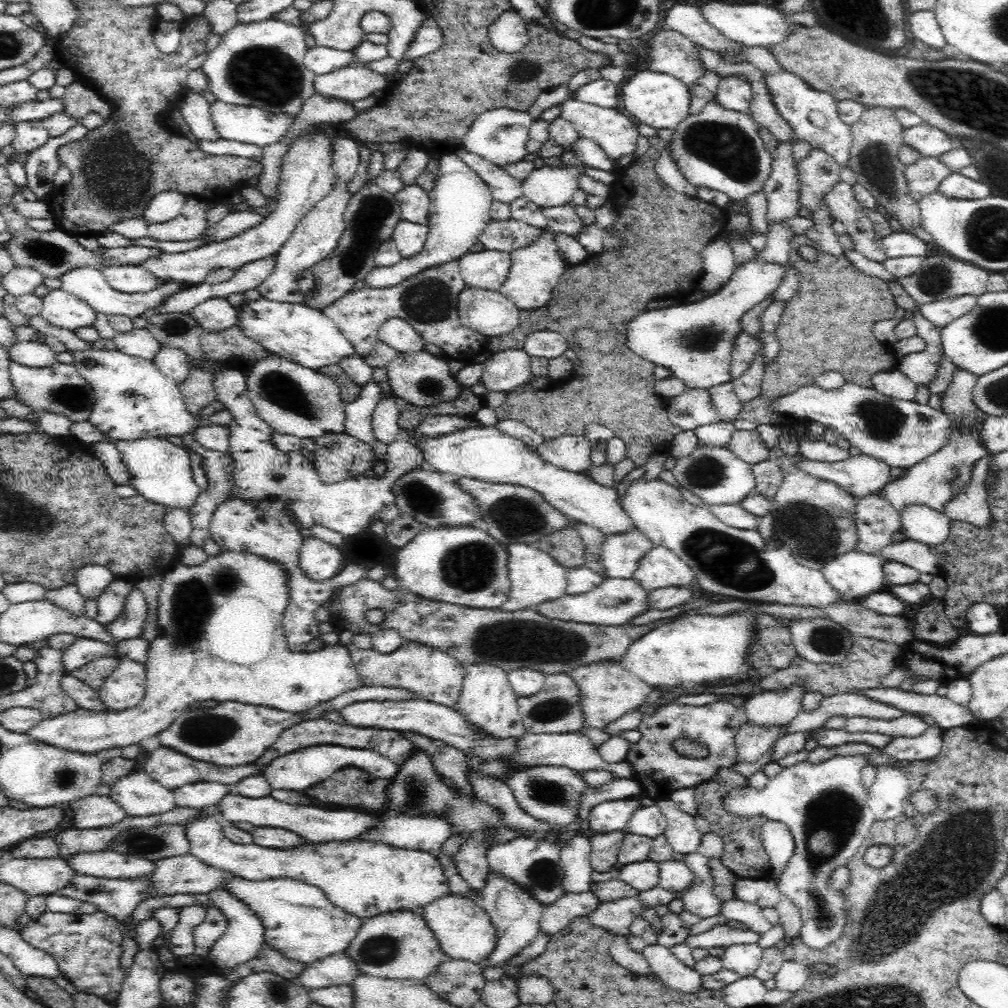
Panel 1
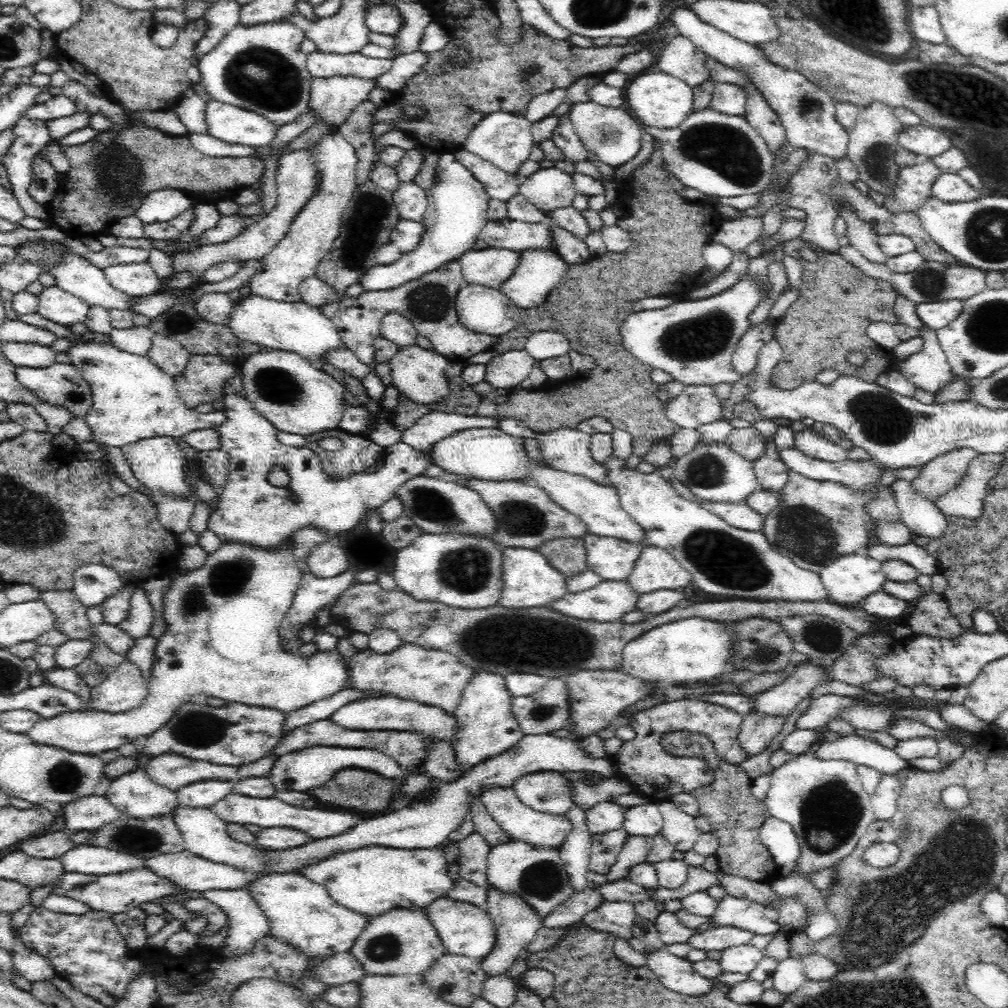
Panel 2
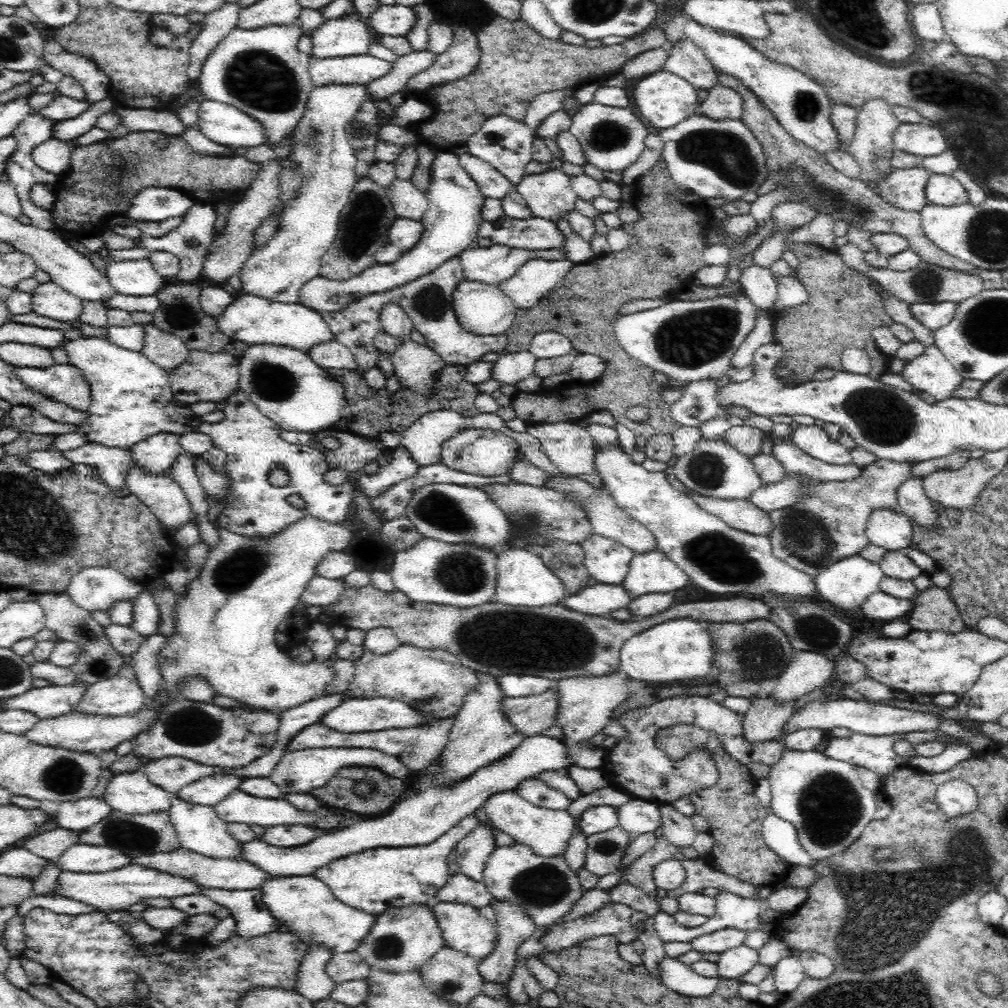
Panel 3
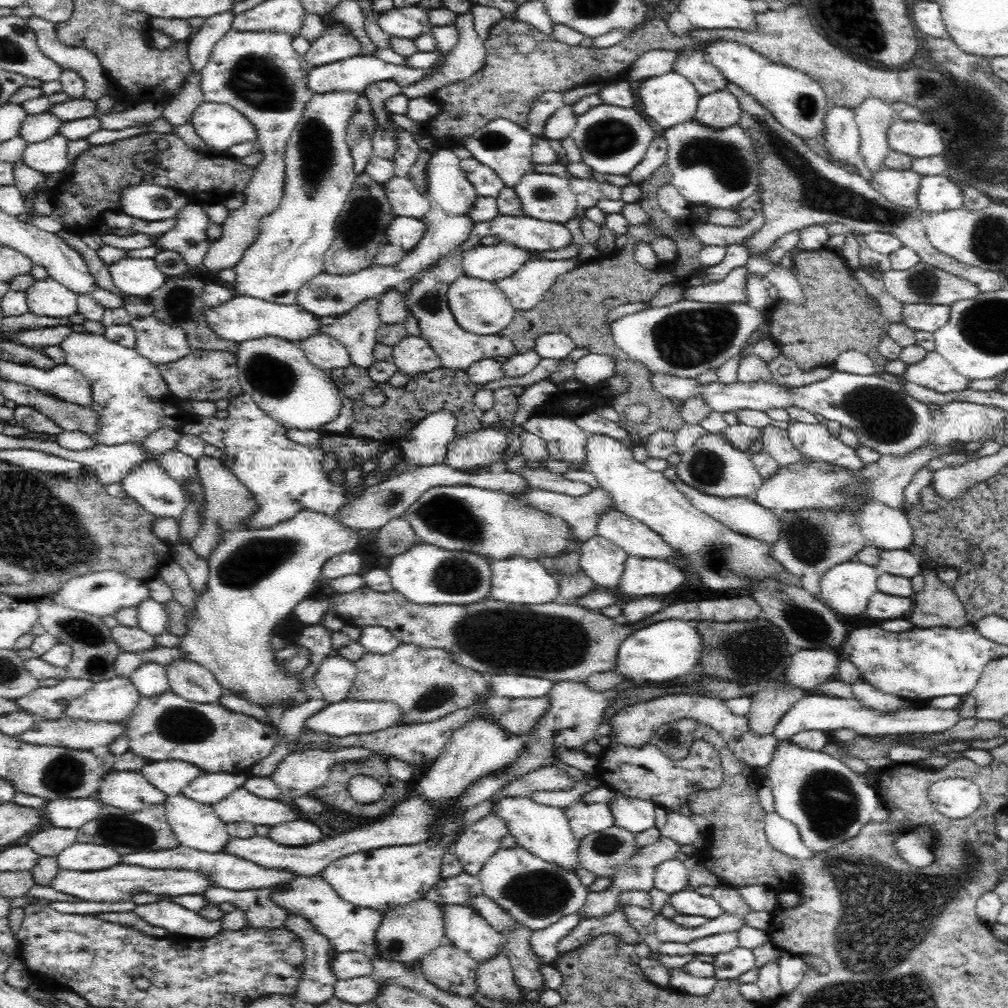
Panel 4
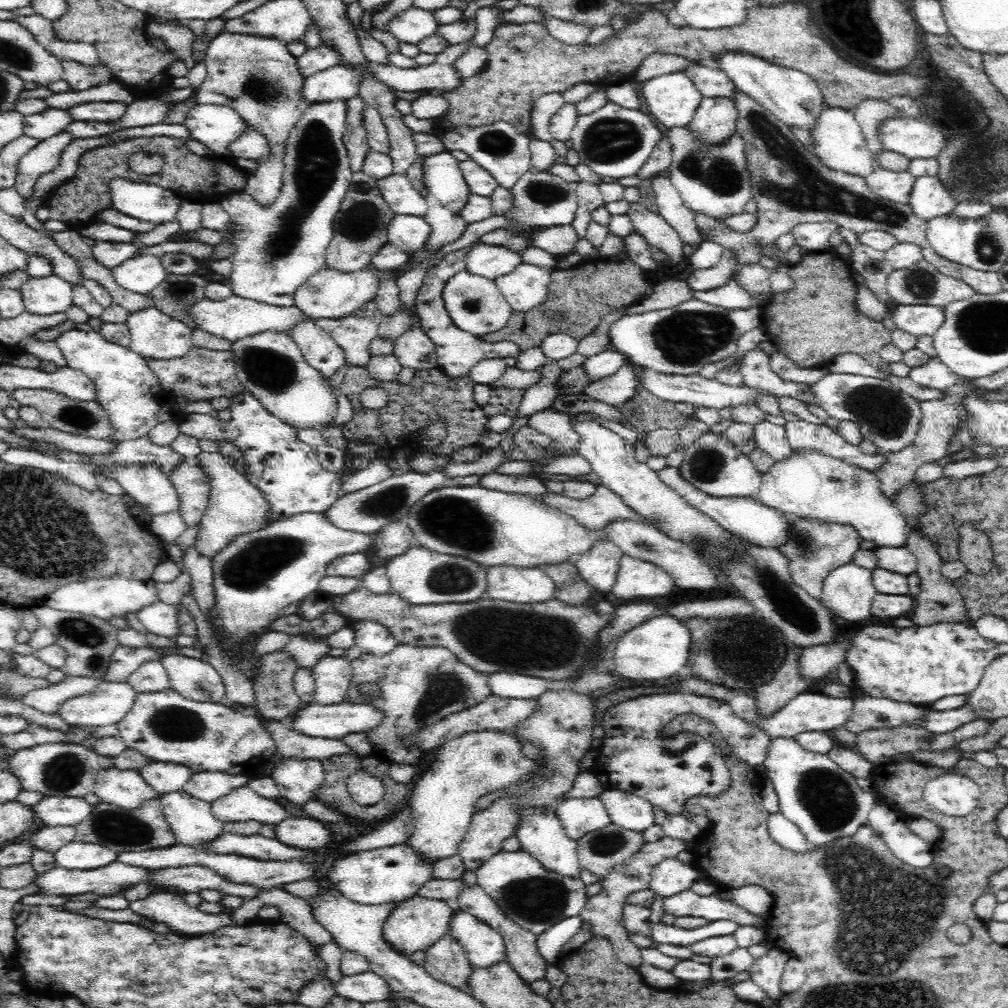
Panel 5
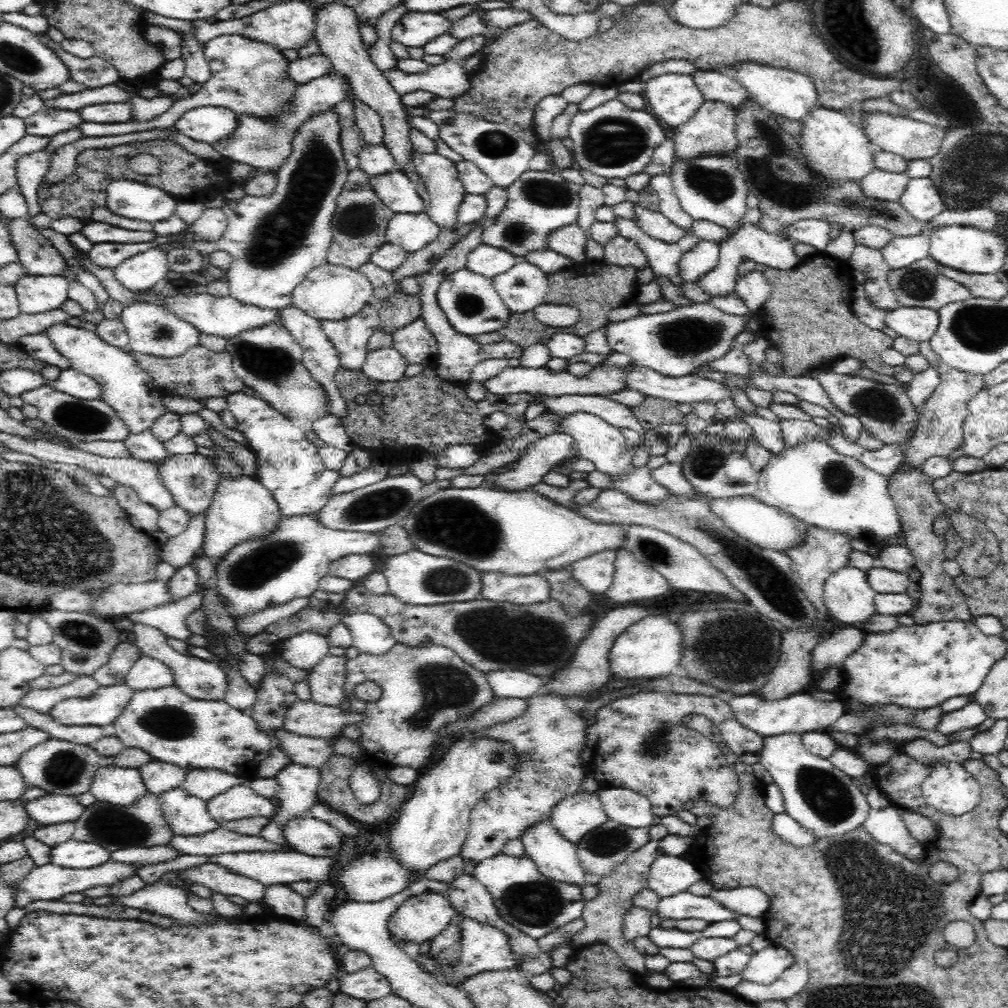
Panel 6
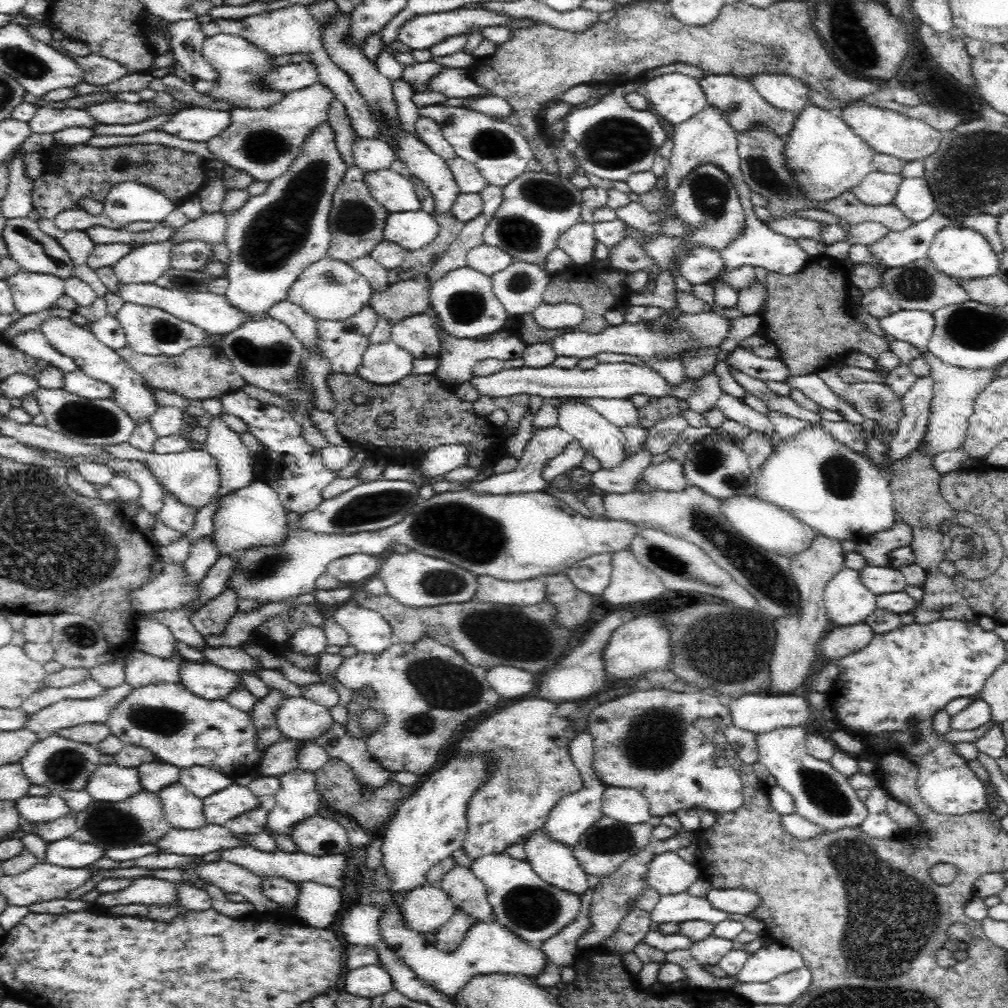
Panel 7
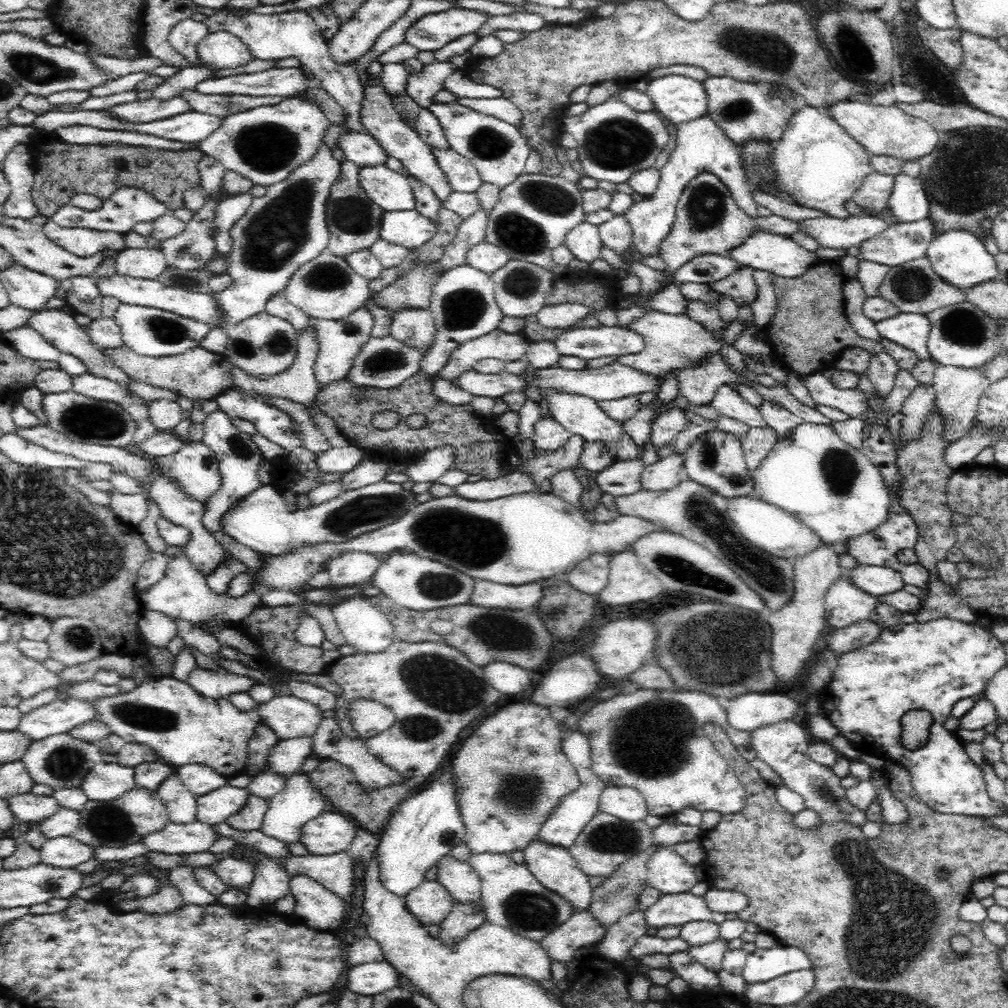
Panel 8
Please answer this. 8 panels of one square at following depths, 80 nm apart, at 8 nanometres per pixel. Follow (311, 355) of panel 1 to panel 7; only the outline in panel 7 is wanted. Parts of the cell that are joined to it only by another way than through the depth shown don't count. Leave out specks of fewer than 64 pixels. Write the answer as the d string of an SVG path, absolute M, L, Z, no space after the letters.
M120 283L119 285L118 295L120 295L119 298L124 300L125 303L130 302L132 304L159 308L184 322L196 325L206 333L206 336L230 334L248 321L255 321L256 319L268 317L267 313L246 314L245 312L238 310L235 306L232 306L228 299L226 299L226 296L219 296L209 291L170 291L166 288L159 288L158 286L155 286L154 283L128 284L128 286Z

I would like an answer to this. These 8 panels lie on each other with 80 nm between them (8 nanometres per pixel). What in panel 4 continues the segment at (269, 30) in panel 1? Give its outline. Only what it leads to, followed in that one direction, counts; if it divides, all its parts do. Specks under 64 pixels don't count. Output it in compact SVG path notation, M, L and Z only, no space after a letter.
M230 30L212 50L210 59L200 73L200 89L206 102L229 104L239 110L255 126L258 142L256 146L264 153L264 160L255 167L248 186L242 192L244 204L236 210L229 210L222 224L222 232L218 239L211 241L210 248L204 257L202 266L205 266L208 274L219 276L224 269L234 269L244 256L247 248L250 248L256 240L261 218L271 215L278 208L283 197L285 183L285 149L290 139L293 128L303 117L306 105L313 93L308 85L310 67L307 65L306 56L298 54L292 47L296 35L278 31L239 32Z

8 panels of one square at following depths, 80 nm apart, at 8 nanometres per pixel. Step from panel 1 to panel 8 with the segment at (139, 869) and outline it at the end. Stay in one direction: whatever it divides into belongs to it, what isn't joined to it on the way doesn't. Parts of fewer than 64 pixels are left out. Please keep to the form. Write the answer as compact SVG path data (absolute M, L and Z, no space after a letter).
M72 836L48 839L40 850L42 863L56 868L74 869L93 858L94 847Z

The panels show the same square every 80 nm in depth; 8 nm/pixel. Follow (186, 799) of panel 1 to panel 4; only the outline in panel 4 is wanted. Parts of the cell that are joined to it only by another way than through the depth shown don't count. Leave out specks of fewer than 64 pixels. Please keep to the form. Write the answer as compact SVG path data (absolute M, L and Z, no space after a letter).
M226 772L202 774L181 790L182 795L200 804L215 805L231 792L243 786L248 776L242 773Z

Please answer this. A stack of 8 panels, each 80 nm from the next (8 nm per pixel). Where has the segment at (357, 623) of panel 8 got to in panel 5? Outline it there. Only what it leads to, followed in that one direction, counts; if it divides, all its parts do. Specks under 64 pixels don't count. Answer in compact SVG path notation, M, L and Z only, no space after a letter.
M358 622L354 626L356 643L364 653L374 656L388 654L399 643L382 624L376 622Z

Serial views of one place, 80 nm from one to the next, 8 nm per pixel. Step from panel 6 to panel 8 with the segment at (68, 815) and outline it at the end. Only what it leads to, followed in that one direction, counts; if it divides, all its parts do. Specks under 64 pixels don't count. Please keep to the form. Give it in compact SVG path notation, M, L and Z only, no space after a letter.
M31 792L16 795L7 801L15 818L34 825L37 825L42 819L53 815L62 807L52 795L34 795Z

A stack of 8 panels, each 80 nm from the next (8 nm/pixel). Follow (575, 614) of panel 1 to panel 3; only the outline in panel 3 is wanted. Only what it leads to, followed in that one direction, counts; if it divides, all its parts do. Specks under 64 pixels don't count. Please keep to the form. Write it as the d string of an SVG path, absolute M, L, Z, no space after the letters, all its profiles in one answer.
M597 582L595 585L582 588L576 594L566 596L559 604L580 614L612 618L612 612L622 610L622 608L627 609L634 598L622 583Z

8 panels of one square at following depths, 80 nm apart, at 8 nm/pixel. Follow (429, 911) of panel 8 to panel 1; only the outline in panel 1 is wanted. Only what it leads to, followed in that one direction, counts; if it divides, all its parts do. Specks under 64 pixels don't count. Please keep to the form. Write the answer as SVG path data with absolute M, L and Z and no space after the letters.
M396 911L362 919L358 934L344 953L352 957L359 973L390 980L423 982L449 959L440 949L434 933L428 929L419 911Z

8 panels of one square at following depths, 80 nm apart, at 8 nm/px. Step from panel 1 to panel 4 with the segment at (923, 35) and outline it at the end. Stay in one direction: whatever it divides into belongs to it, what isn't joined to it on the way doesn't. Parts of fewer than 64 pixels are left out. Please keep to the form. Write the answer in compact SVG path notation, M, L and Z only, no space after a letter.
M916 1L912 8L916 29L930 38L952 38L941 18L937 2Z

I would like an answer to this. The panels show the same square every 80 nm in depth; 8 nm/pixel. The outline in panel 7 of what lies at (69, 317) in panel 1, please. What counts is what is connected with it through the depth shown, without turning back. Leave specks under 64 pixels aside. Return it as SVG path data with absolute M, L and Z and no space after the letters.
M24 270L13 274L8 284L14 296L16 311L21 315L34 314L56 306L56 301L66 294L64 281L54 275Z

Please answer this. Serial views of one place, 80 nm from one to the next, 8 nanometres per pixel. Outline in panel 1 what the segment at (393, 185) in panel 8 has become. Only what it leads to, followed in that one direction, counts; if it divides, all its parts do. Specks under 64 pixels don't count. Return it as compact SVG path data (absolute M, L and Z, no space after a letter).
M416 184L405 186L395 197L400 203L402 219L427 226L430 212L429 193Z

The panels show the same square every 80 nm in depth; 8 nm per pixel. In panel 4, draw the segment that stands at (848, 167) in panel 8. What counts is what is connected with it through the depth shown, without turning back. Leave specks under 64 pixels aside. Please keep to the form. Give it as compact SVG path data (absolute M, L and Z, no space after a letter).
M830 105L824 117L824 124L823 144L830 155L829 160L832 161L834 157L838 161L834 164L842 167L854 165L866 180L870 180L873 174L864 165L859 152L860 135L853 109Z

